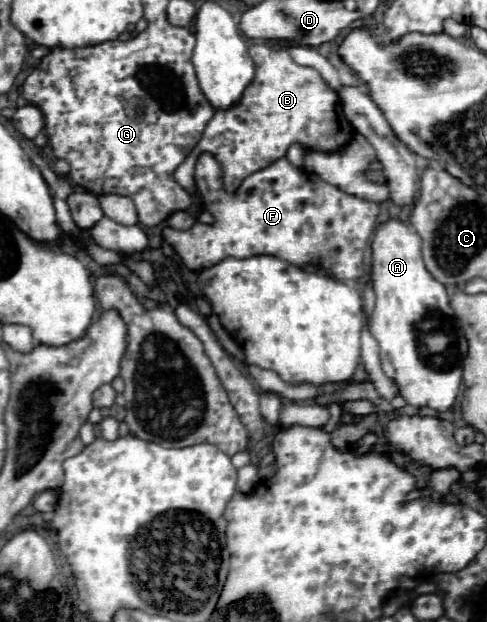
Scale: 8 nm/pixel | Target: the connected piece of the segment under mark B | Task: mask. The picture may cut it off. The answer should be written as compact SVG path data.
M266 43L250 45L248 53L256 65L256 77L244 91L240 105L214 113L200 143L174 173L176 181L192 195L198 195L194 165L202 153L212 153L216 157L224 171L226 189L236 191L248 175L282 159L292 143L300 143L306 151L336 153L354 137L354 131L340 123L338 93L316 69L298 65L286 49L272 49Z

